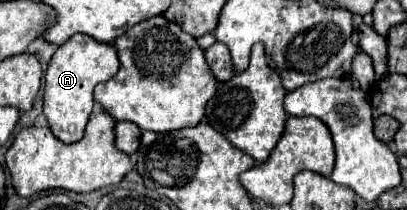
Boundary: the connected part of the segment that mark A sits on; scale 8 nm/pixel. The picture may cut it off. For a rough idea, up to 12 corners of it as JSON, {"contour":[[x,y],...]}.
{"contour":[[87,35],[57,47],[43,113],[77,143],[93,89],[117,73],[115,47]]}

